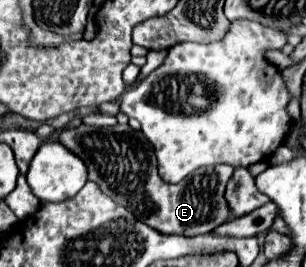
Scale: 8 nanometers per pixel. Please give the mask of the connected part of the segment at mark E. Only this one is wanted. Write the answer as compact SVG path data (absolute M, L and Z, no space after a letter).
M80 124L78 128L62 132L60 142L64 142L76 156L86 162L88 178L96 180L96 184L106 196L110 196L116 204L130 208L134 216L142 218L144 224L152 226L154 230L160 230L162 234L198 236L208 234L218 226L214 234L230 238L248 238L256 236L258 232L266 232L278 216L276 206L268 202L260 206L260 210L252 210L246 216L228 220L232 214L224 202L224 186L234 172L234 168L228 164L198 168L178 184L162 182L152 144L140 130L132 130L128 124L116 124L112 128L92 128Z

